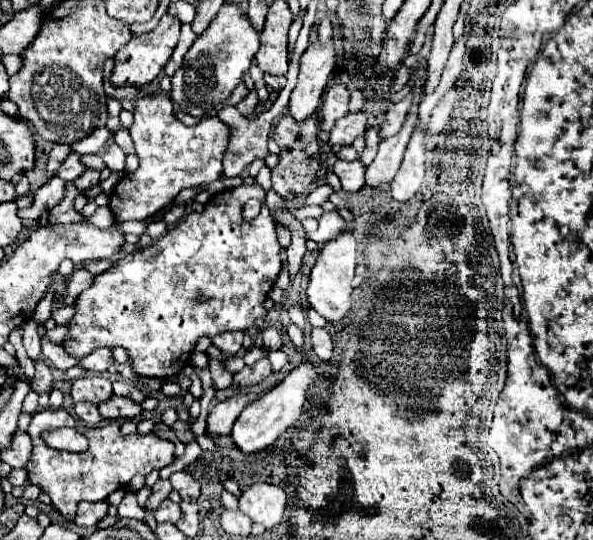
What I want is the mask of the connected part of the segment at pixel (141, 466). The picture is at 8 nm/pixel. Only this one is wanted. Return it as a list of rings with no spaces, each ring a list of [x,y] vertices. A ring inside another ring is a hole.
[[[47,409],[35,413],[29,423],[29,437],[33,441],[33,455],[27,465],[29,479],[31,483],[41,485],[41,489],[51,497],[53,505],[67,521],[75,519],[79,501],[105,501],[113,491],[123,489],[135,475],[147,477],[151,471],[159,471],[175,461],[175,443],[169,439],[159,439],[155,433],[141,435],[137,431],[123,437],[119,423],[115,421],[107,421],[101,427],[85,427],[75,423],[75,419],[65,409]],[[65,425],[77,425],[75,429],[89,439],[89,449],[85,453],[55,451],[39,439],[41,431]]]

